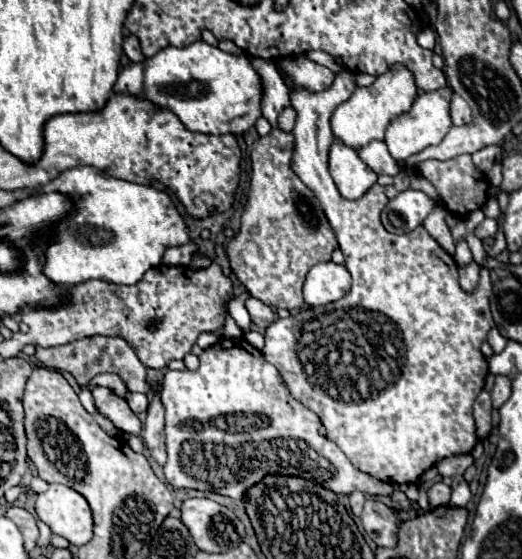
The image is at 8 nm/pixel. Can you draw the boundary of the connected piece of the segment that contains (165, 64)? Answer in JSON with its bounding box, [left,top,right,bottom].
[114,41,262,135]

